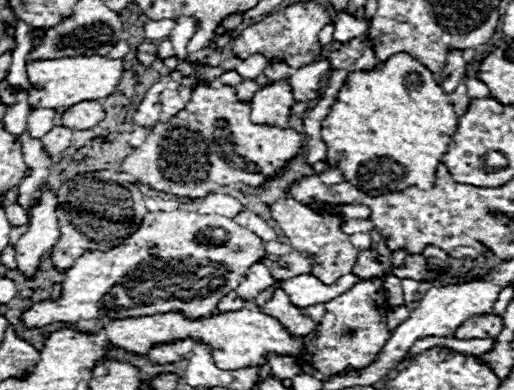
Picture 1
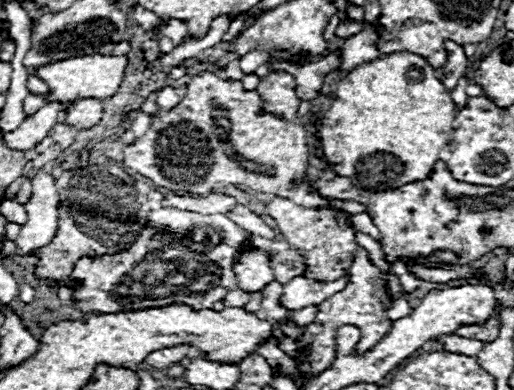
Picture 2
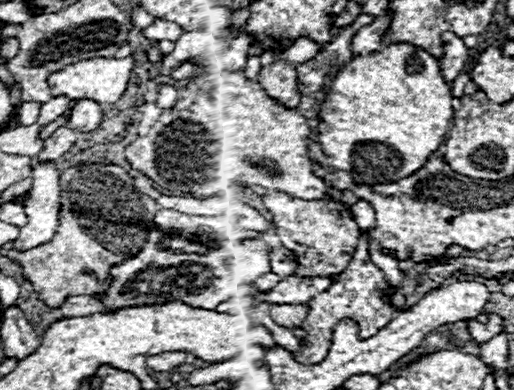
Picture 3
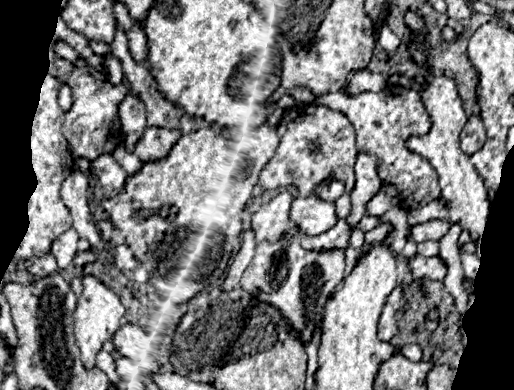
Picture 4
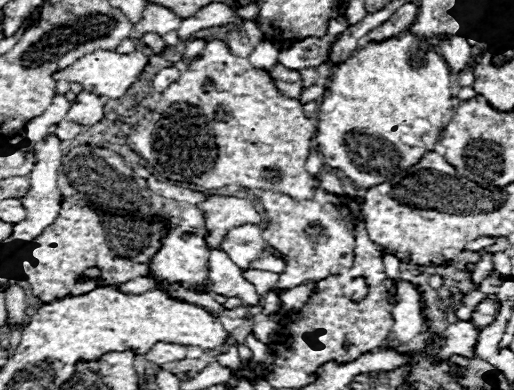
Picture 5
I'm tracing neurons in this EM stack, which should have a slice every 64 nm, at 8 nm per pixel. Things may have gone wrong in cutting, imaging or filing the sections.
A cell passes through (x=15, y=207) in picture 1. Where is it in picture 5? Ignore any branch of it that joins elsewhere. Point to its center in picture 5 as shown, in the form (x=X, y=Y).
(x=10, y=211)

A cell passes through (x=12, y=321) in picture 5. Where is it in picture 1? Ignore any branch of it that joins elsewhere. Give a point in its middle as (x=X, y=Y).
(x=14, y=356)

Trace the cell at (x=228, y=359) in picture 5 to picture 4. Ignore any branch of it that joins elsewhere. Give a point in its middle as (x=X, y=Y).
(x=422, y=266)

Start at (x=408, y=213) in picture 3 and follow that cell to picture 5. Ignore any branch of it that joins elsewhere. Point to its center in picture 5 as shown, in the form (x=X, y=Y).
(x=427, y=216)

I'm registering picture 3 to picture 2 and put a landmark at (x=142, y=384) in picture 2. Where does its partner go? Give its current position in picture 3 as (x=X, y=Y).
(x=143, y=388)

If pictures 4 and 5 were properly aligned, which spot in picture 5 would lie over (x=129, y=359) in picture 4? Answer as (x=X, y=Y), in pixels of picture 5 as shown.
(x=68, y=114)

